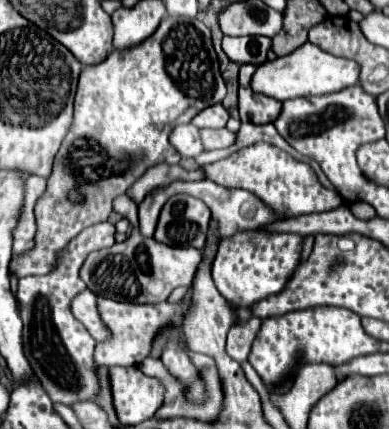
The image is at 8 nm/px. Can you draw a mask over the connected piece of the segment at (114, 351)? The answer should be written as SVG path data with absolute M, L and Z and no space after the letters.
M97 298L99 306L99 316L103 318L103 324L107 330L111 330L111 338L107 342L97 342L95 344L95 364L97 366L139 366L153 348L155 336L169 328L169 326L183 326L183 314L187 314L187 306L191 306L191 298L185 298L183 302L169 304L169 302L159 302L159 304L133 304L133 302L115 302L109 298Z

